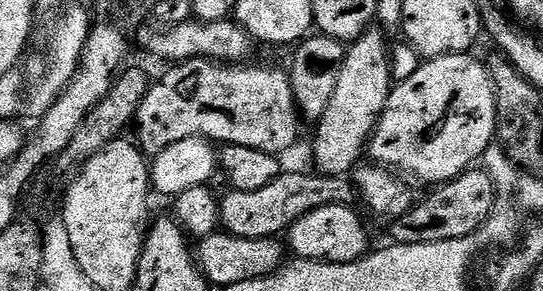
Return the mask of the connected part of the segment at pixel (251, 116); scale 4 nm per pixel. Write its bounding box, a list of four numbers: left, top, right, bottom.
[134,60,302,158]

